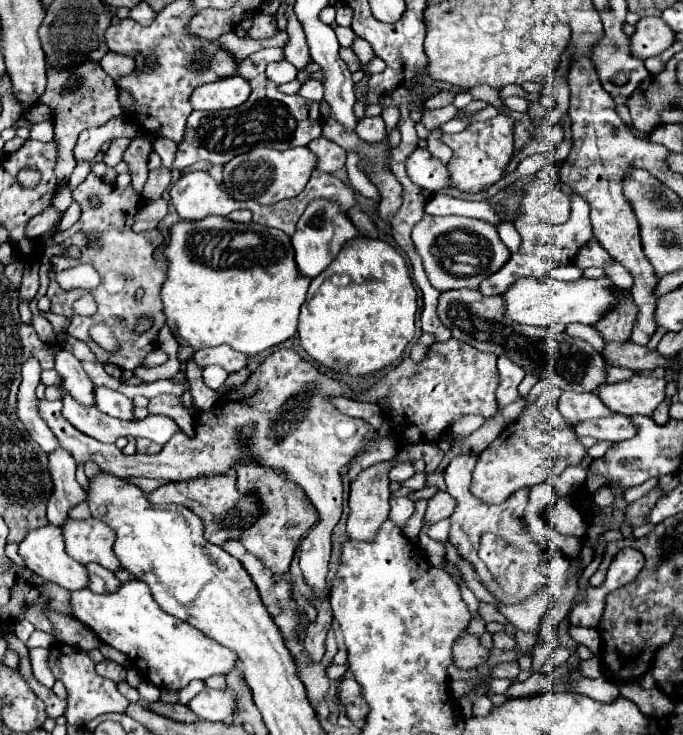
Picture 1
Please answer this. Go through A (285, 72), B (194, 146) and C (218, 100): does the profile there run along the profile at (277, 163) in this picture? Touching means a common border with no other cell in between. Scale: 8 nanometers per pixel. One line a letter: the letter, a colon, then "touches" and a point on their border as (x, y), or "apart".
A: apart
B: touches (264, 147)
C: apart

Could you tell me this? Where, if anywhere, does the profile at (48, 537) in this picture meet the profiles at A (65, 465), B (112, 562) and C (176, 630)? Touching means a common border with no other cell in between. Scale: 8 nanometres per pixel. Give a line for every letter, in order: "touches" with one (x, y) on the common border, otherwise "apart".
A: touches (54, 525)
B: touches (67, 552)
C: touches (79, 590)

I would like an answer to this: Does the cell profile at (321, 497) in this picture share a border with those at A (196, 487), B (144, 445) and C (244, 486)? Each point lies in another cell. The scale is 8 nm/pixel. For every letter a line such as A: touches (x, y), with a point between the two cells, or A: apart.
A: touches (200, 476)
B: touches (149, 454)
C: touches (290, 480)

